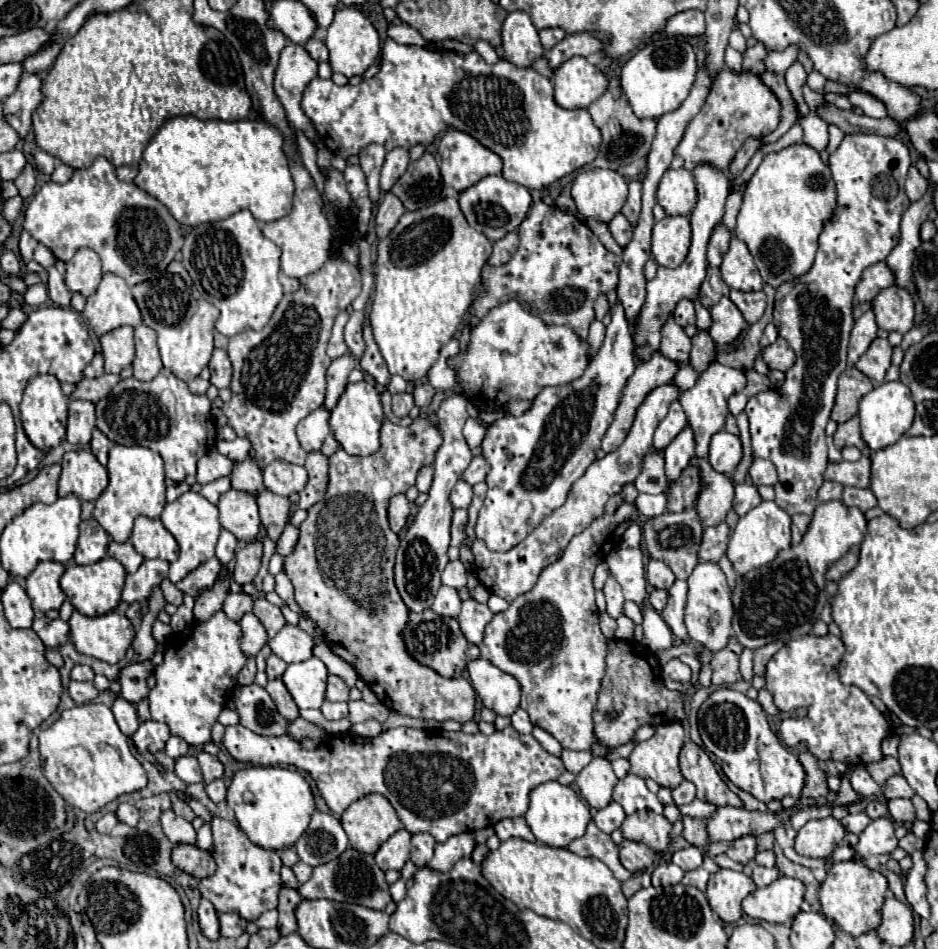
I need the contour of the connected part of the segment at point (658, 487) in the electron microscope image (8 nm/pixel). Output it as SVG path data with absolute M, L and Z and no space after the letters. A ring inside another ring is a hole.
M654 451L644 458L642 472L636 478L634 486L638 488L638 492L646 492L646 494L660 494L668 490L662 452Z

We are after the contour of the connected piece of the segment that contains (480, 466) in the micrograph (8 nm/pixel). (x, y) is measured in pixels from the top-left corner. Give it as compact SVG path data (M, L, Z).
M480 454L480 456L474 456L474 458L472 458L472 462L470 462L470 466L466 468L466 472L464 472L462 478L468 480L470 484L478 484L478 482L482 482L482 480L486 478L488 470L490 470L490 466L488 466L486 458Z

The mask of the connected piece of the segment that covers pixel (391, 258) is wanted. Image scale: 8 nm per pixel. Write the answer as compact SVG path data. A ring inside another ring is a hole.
M444 198L428 208L402 214L392 232L380 240L374 264L374 298L368 314L374 340L388 364L390 374L398 374L408 382L422 380L440 356L444 344L450 342L464 312L472 304L472 290L480 282L480 270L492 254L492 242L468 226L456 198Z

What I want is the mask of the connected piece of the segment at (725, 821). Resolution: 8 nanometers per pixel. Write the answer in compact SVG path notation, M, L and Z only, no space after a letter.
M718 806L710 818L704 818L704 828L712 842L732 842L746 834L760 836L768 830L774 830L778 824L786 824L788 820L788 810L774 816L764 812L750 812L746 808Z

